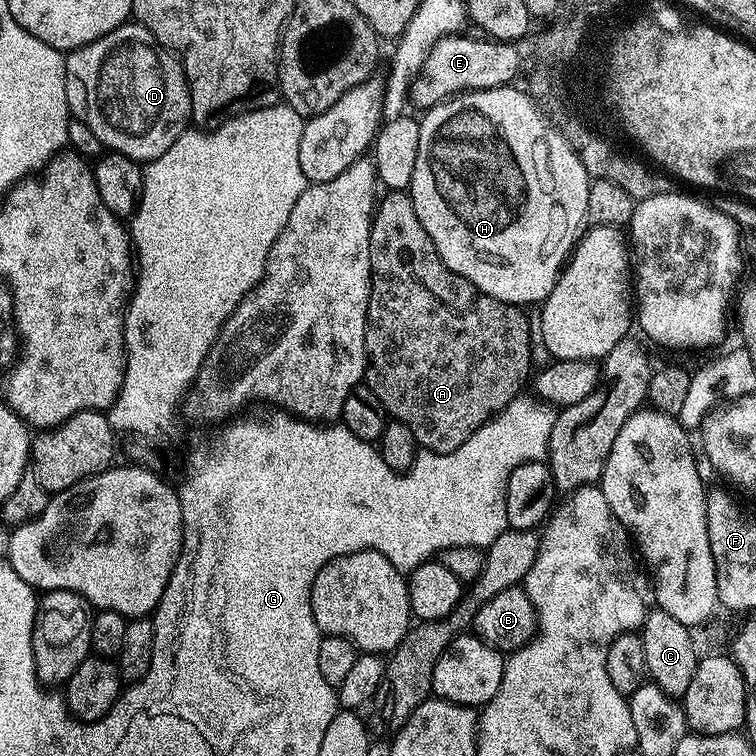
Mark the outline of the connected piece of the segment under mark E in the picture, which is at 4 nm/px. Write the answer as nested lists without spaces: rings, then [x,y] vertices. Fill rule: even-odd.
[[[457,34],[455,36],[447,36],[438,41],[438,43],[430,50],[430,54],[426,56],[426,62],[422,62],[420,73],[412,80],[412,90],[410,93],[411,103],[417,104],[420,110],[433,108],[435,104],[442,103],[465,90],[479,90],[481,88],[503,88],[511,85],[512,80],[519,72],[525,71],[526,64],[521,62],[519,52],[516,49],[505,47],[501,42],[497,42],[491,38],[479,38],[475,40],[472,36],[464,36],[465,34]]]

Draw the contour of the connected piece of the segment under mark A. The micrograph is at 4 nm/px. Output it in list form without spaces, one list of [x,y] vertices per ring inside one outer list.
[[[388,190],[383,193],[385,196],[379,197],[378,203],[375,205],[372,214],[372,229],[370,230],[370,266],[372,267],[372,289],[370,290],[370,298],[368,299],[368,321],[366,322],[366,334],[364,335],[364,355],[366,357],[366,367],[364,370],[364,380],[367,383],[368,389],[374,393],[378,398],[381,409],[391,419],[402,422],[406,426],[410,426],[410,434],[414,434],[417,445],[421,449],[430,452],[453,452],[458,450],[458,446],[462,446],[462,442],[466,442],[466,438],[470,438],[470,434],[474,434],[474,430],[478,430],[482,427],[486,421],[496,417],[501,410],[511,402],[511,400],[517,399],[521,395],[520,387],[525,387],[526,381],[529,379],[530,373],[533,371],[532,368],[532,334],[534,338],[534,332],[528,329],[528,320],[524,317],[525,309],[515,304],[507,304],[501,300],[495,300],[490,298],[484,292],[479,292],[466,278],[462,278],[458,274],[454,274],[454,270],[450,270],[446,266],[446,262],[442,262],[442,258],[438,254],[438,250],[434,246],[434,242],[430,242],[430,234],[426,234],[426,230],[422,226],[422,222],[418,222],[418,214],[414,210],[414,202],[412,201],[411,195],[404,190]]]

